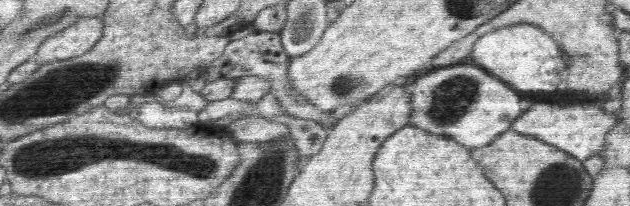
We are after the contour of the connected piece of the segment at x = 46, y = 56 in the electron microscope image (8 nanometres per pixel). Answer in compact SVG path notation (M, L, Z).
M102 17L81 19L42 43L35 54L35 61L39 65L87 53L102 38L102 32L104 32Z

